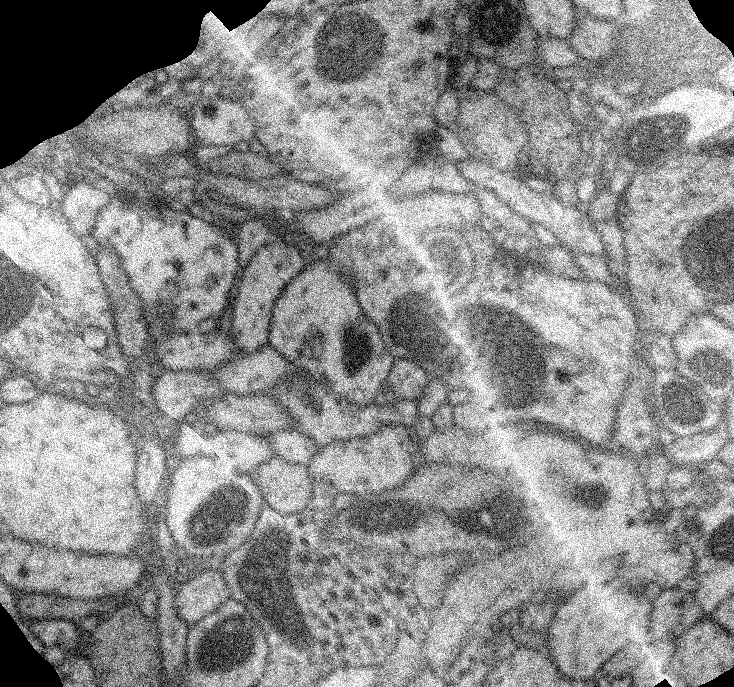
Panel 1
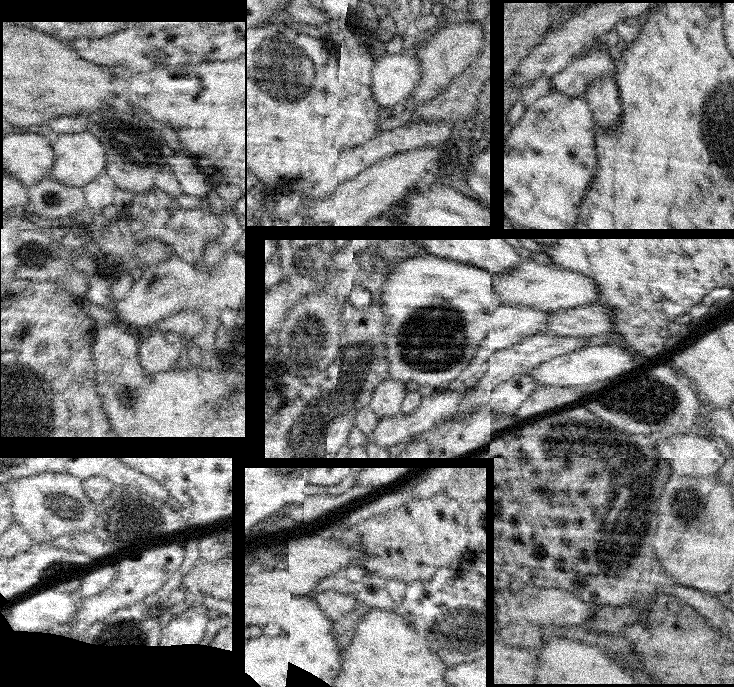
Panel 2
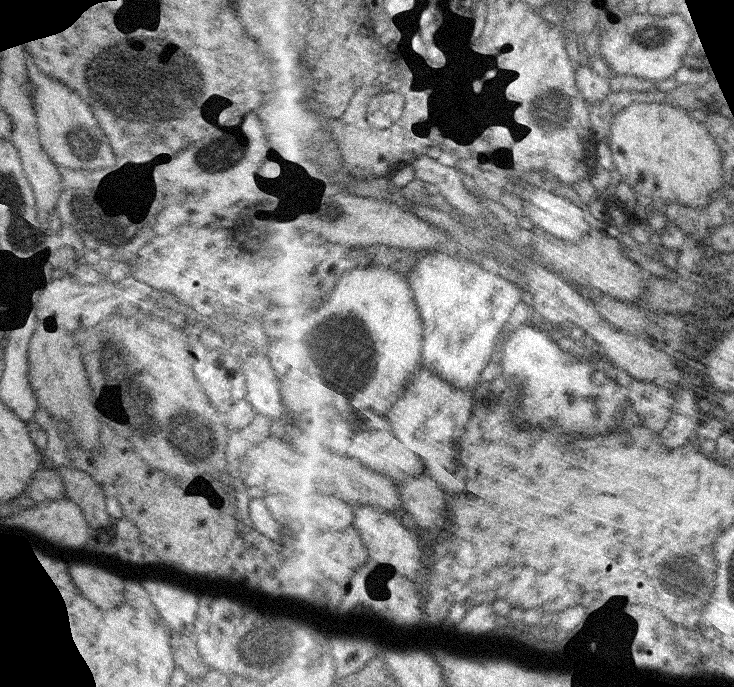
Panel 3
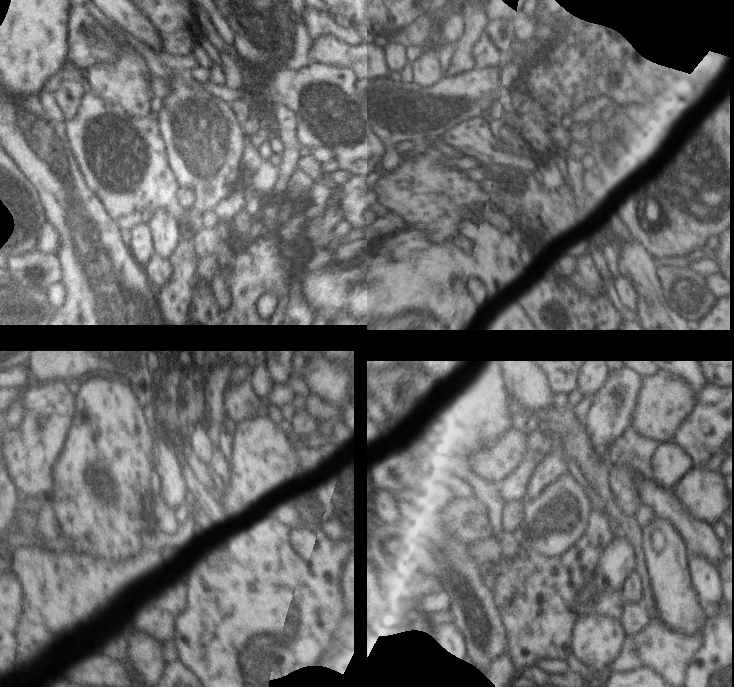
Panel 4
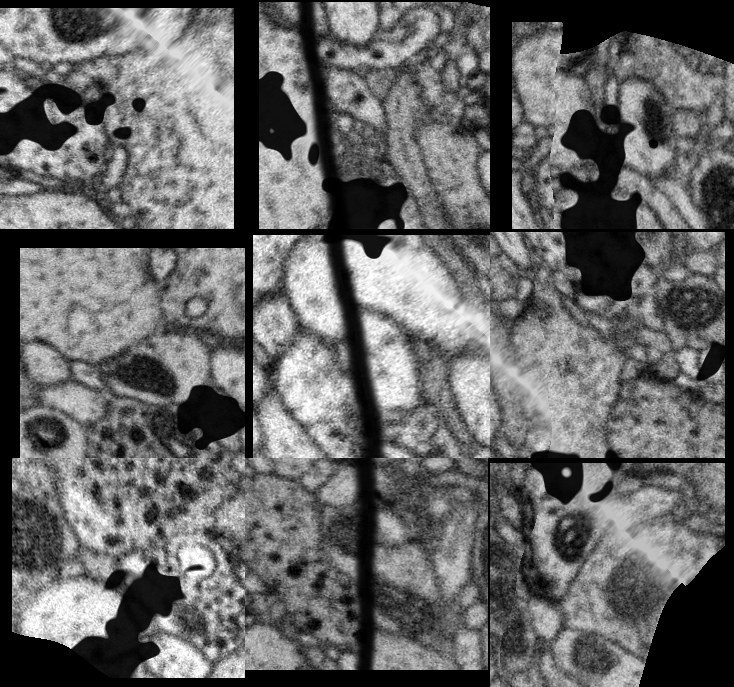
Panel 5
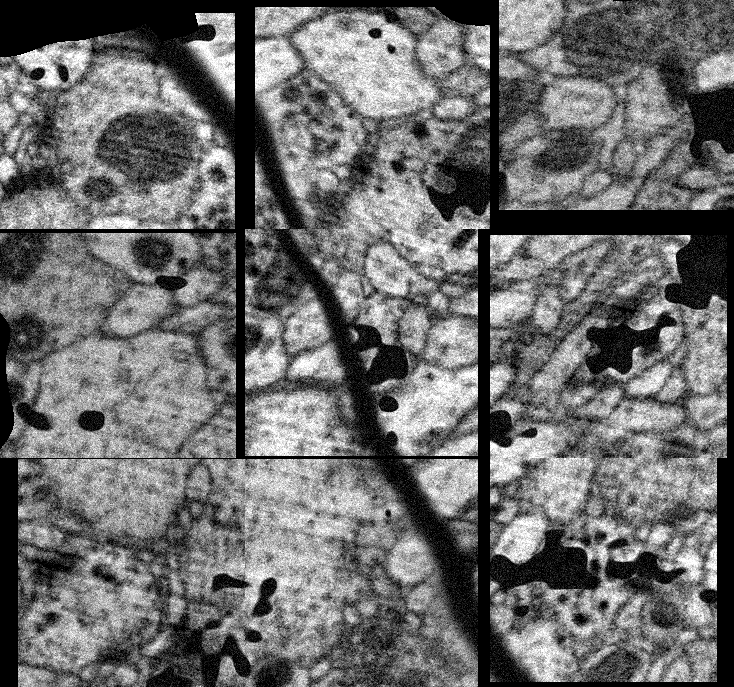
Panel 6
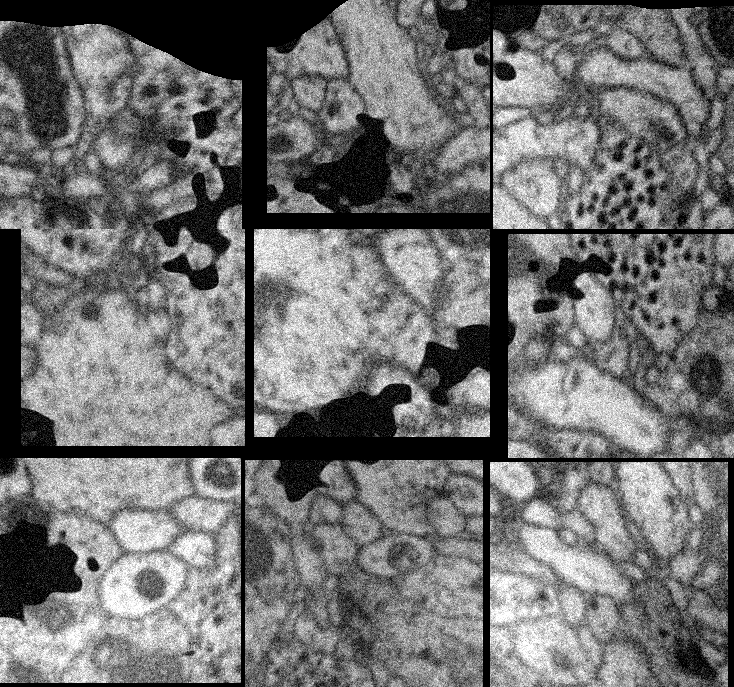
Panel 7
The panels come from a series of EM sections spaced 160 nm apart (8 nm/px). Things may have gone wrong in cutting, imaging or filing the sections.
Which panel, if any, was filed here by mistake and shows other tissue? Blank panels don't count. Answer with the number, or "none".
4

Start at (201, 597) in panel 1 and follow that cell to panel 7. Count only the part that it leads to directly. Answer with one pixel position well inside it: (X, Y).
(197, 549)

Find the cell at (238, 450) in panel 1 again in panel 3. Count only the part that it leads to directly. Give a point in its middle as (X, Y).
(386, 541)

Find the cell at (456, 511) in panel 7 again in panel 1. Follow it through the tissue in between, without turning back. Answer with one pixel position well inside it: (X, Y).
(405, 380)

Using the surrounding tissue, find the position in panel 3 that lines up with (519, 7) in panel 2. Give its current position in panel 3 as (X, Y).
(715, 324)

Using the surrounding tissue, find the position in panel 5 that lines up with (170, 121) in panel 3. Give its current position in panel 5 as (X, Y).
(601, 575)

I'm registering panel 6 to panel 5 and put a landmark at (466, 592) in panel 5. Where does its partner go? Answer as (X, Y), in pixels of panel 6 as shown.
(587, 190)

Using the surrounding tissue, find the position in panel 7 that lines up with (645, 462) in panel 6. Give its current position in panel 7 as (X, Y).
(690, 344)

